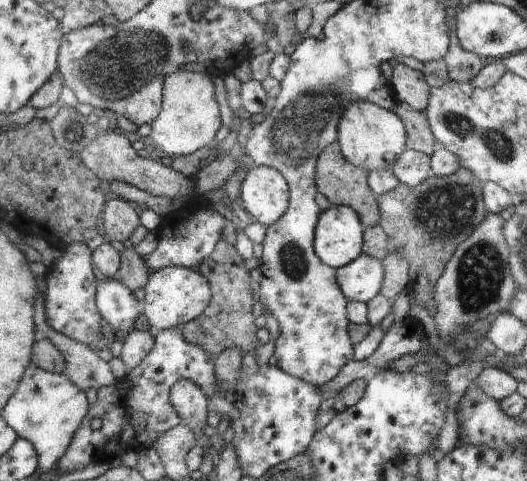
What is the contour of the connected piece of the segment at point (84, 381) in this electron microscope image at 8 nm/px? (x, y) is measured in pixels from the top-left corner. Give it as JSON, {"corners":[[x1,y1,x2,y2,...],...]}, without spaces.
{"corners":[[44,292,39,294,37,306,35,306,35,310,37,310,35,320,37,320,39,337,51,338,51,340,53,340,57,345,57,348,63,352,67,360,67,370,65,370,64,374,67,374,67,376,69,376,69,378,71,378,79,388,83,388,85,391,91,390,91,388,100,390,105,387,111,388,111,386,117,386,117,384,119,384,119,379,116,377,110,361,103,358,103,353,92,349,91,346,83,344,83,342,79,342,70,336,61,334,61,332,50,325,48,319,48,308,46,305,46,295,47,293]]}

